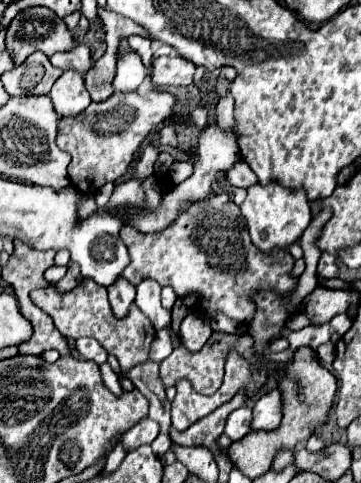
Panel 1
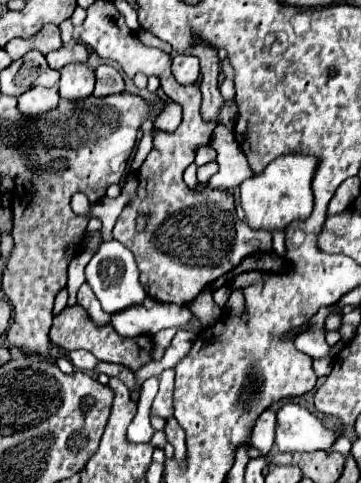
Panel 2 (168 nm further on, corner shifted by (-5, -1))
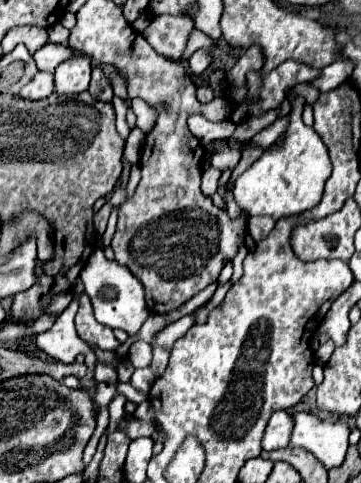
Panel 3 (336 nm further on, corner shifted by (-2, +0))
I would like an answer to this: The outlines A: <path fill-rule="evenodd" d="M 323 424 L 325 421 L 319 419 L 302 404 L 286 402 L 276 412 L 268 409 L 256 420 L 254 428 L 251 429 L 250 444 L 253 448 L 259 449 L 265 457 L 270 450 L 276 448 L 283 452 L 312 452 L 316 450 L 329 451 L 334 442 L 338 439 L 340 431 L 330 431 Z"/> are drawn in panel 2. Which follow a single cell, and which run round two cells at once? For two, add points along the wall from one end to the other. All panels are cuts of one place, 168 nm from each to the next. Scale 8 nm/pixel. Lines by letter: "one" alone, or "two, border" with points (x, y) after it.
A: two, border (277, 412), (274, 429), (275, 447)

